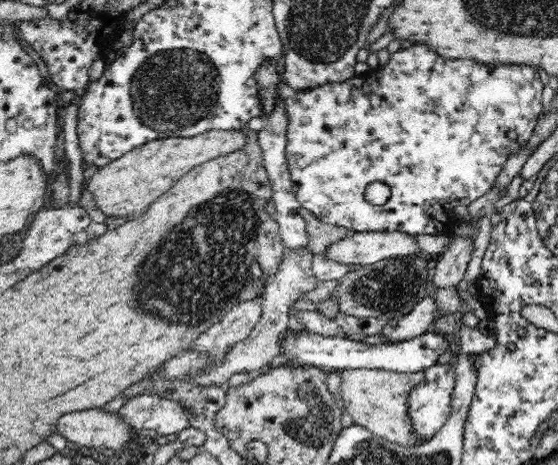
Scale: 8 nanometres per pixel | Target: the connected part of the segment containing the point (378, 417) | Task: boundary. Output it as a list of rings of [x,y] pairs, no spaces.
[[[369,368],[341,369],[340,378],[341,386],[339,392],[341,396],[338,401],[340,405],[346,408],[347,414],[349,417],[352,417],[354,425],[364,427],[378,437],[385,438],[400,445],[417,446],[427,441],[420,440],[420,438],[413,433],[413,423],[411,423],[411,418],[408,416],[409,391],[413,390],[413,387],[424,379],[423,371],[402,373],[392,370]]]

